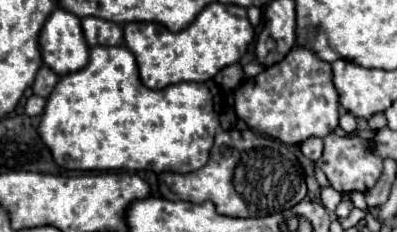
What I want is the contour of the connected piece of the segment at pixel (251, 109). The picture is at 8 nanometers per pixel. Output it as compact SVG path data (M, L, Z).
M294 47L280 63L268 67L266 71L262 71L256 77L244 81L234 91L234 97L236 97L234 111L250 129L256 129L264 135L280 139L282 143L288 143L288 145L302 143L308 137L326 137L338 125L338 93L332 83L330 63L318 59L312 51L308 51L304 47Z

